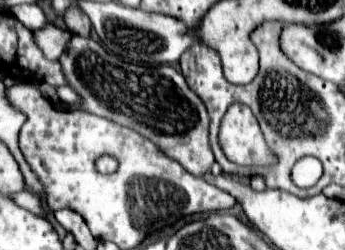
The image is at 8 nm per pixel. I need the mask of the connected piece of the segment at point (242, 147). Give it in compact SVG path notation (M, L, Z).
M234 103L226 111L218 135L224 155L236 165L274 165L278 161L276 155L268 149L256 117L242 103Z

